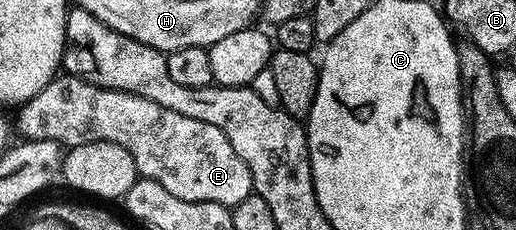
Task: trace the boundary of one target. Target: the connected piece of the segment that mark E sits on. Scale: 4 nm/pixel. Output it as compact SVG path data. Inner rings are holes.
M58 75L45 84L43 91L24 102L16 113L17 129L27 141L55 141L62 147L110 141L123 147L131 155L138 174L159 183L159 187L167 187L175 199L232 207L243 203L243 199L253 192L253 180L247 163L235 155L227 135L223 135L219 127L211 127L211 123L203 123L199 119L187 119L187 115L179 115L179 111L167 111L159 107L159 103L151 103L151 99L104 89L76 75Z

